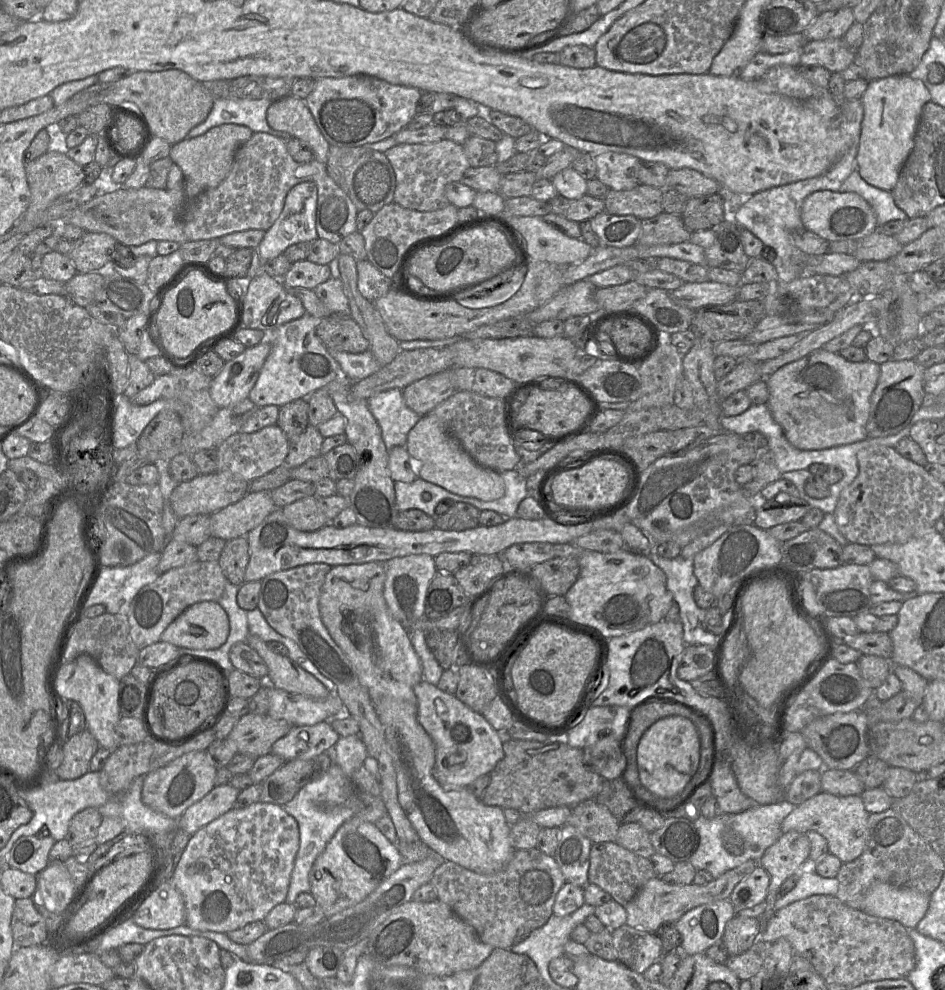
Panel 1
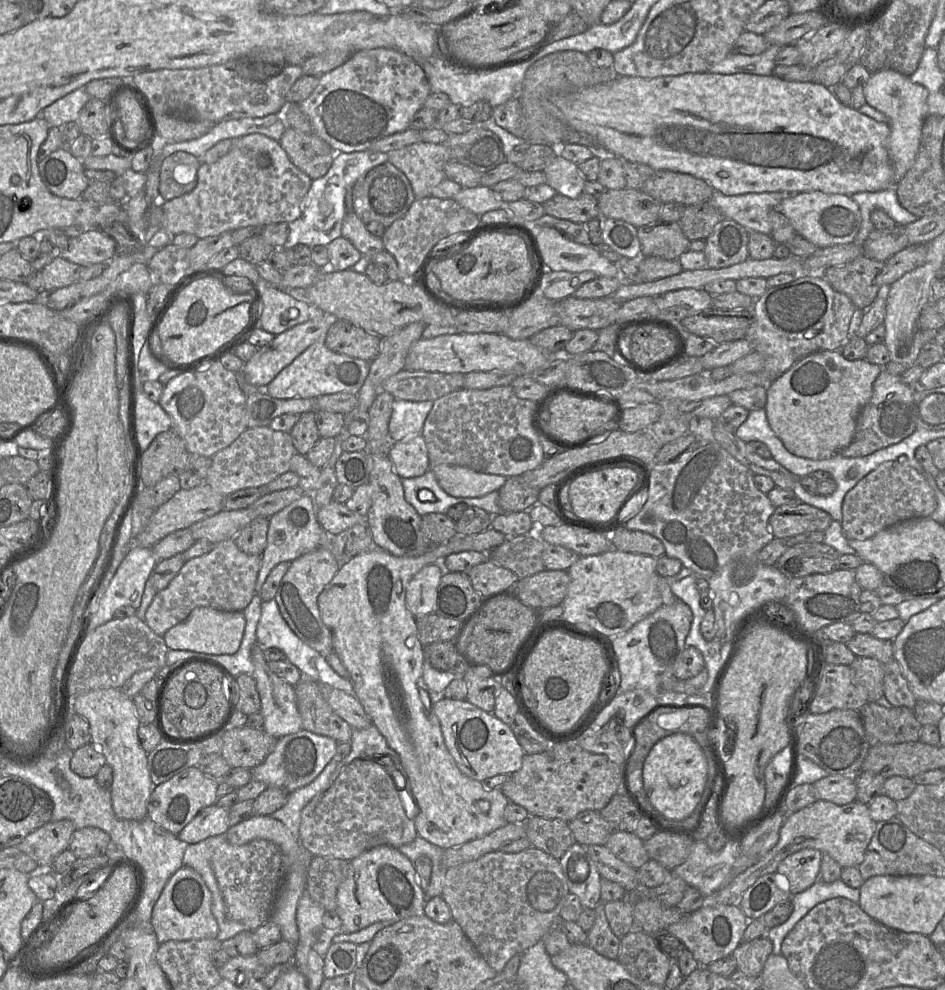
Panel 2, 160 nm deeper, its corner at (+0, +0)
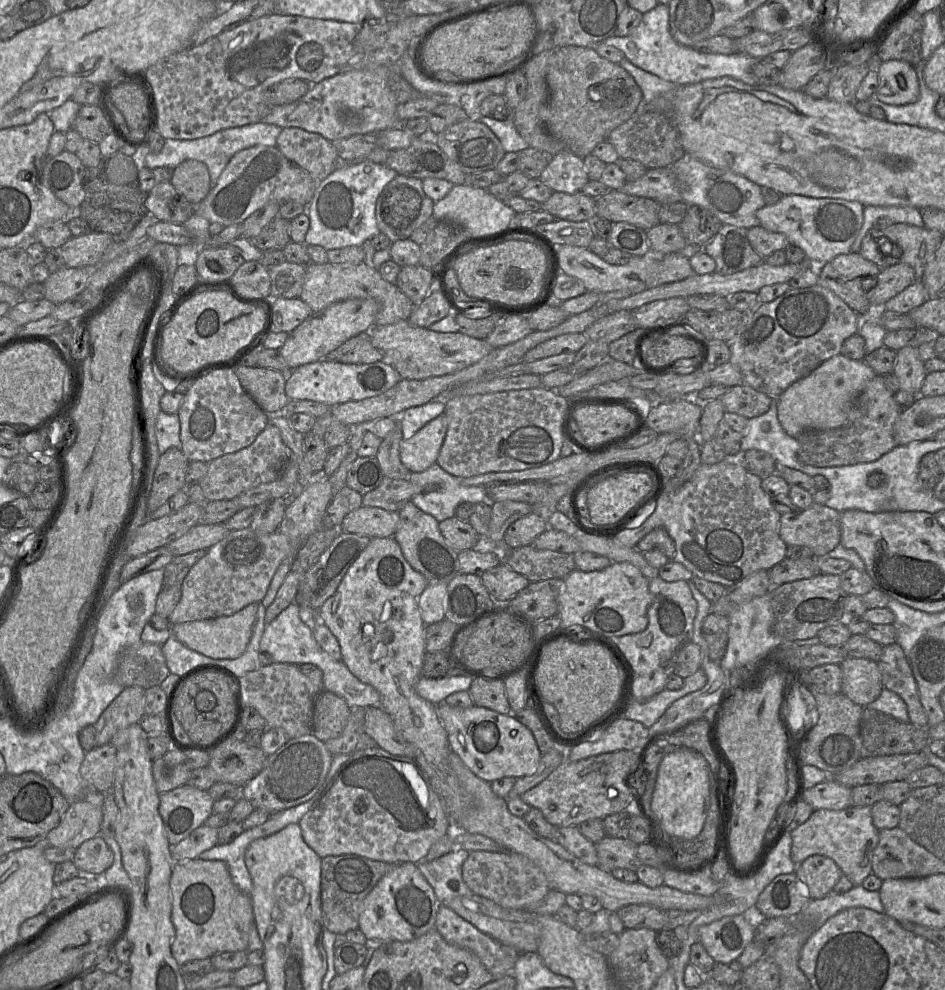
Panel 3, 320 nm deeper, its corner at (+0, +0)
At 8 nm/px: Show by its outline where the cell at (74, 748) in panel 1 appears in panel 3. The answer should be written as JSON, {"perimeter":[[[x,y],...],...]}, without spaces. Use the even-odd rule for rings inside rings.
{"perimeter":[[[111,743],[85,752],[80,766],[82,778],[99,792],[111,791],[116,766],[116,748]]]}

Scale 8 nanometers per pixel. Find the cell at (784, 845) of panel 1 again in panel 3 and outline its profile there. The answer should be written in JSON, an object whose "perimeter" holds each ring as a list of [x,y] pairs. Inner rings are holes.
{"perimeter":[[[813,855],[797,866],[795,875],[803,884],[808,897],[816,900],[830,894],[843,873],[832,859]]]}

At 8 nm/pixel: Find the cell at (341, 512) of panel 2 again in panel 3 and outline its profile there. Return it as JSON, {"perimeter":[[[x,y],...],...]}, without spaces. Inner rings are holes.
{"perimeter":[[[362,506],[345,516],[340,528],[345,533],[366,535],[369,538],[393,537],[399,514],[377,507]]]}

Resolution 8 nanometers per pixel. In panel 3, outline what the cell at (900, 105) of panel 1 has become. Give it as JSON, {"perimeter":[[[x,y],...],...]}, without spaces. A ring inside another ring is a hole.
{"perimeter":[[[901,60],[877,62],[879,75],[877,98],[886,104],[904,105],[919,99],[919,81],[915,68]]]}

